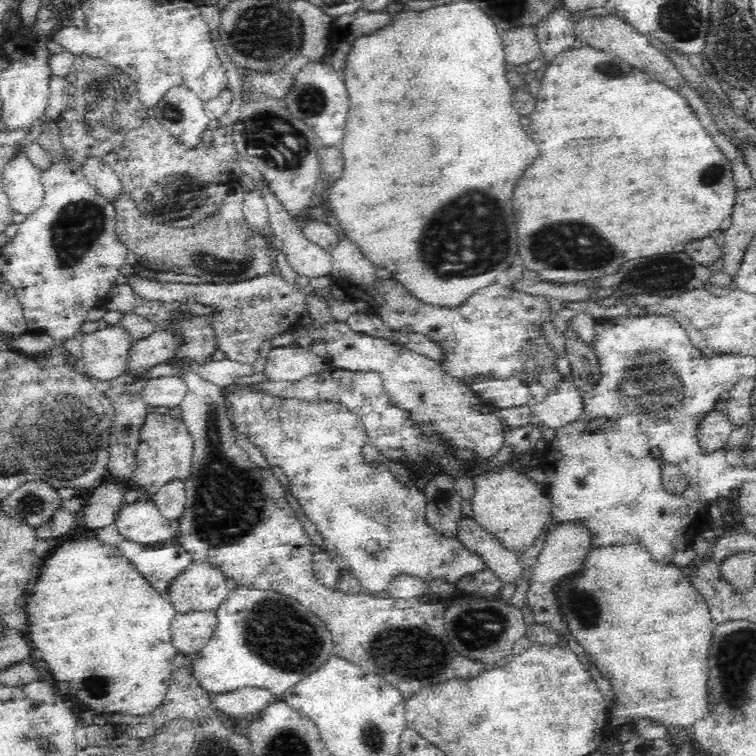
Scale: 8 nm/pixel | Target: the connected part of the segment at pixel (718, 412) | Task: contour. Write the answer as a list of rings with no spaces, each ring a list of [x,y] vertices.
[[[714,404],[697,420],[698,444],[704,451],[722,451],[733,428],[734,423],[726,409],[716,408]]]

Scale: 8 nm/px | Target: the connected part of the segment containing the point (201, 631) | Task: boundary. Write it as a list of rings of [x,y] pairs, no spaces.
[[[215,611],[176,614],[169,631],[177,652],[193,657],[210,640],[216,623]]]

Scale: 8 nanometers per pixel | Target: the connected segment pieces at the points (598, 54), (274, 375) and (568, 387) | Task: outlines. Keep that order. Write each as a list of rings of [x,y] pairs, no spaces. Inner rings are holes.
[[[586,44],[581,48],[564,50],[551,60],[548,69],[540,78],[536,104],[534,104],[534,110],[530,112],[528,134],[540,146],[540,156],[520,178],[512,204],[514,204],[514,218],[516,218],[516,228],[518,228],[518,240],[520,240],[520,258],[527,272],[548,284],[569,285],[577,281],[600,279],[604,274],[608,276],[616,274],[622,268],[622,264],[628,260],[668,254],[668,252],[682,252],[690,240],[709,237],[710,232],[720,228],[722,221],[734,212],[738,190],[732,183],[732,162],[726,159],[724,152],[712,141],[712,136],[694,116],[687,100],[684,100],[679,92],[674,92],[671,88],[666,88],[650,77],[646,77],[644,73],[630,68],[629,64],[616,56],[596,50]],[[536,236],[544,236],[544,240],[540,242],[542,246],[540,254],[532,254]]]
[[[294,342],[272,347],[267,360],[266,376],[274,380],[296,380],[329,366],[327,359]]]
[[[572,382],[550,389],[544,401],[532,403],[533,415],[538,418],[541,428],[554,428],[556,431],[580,420],[584,410],[584,397]]]

